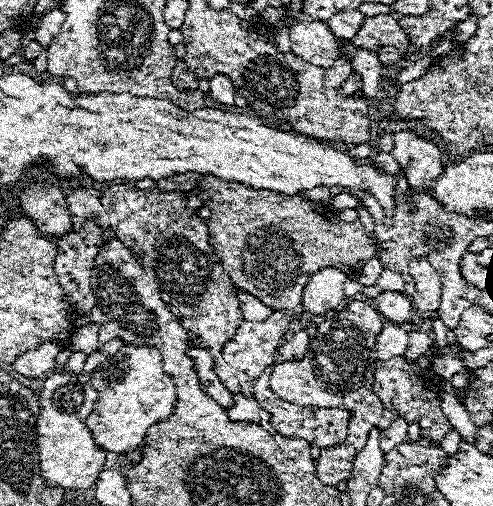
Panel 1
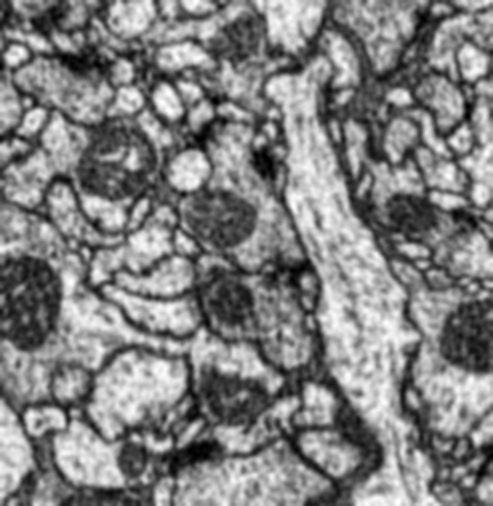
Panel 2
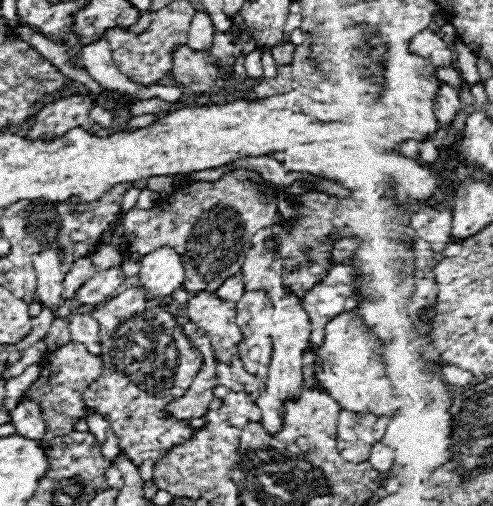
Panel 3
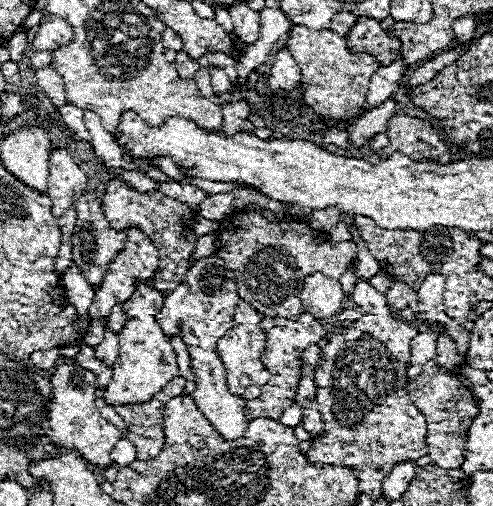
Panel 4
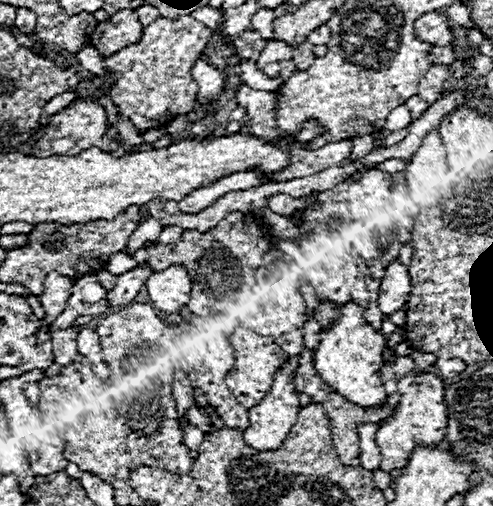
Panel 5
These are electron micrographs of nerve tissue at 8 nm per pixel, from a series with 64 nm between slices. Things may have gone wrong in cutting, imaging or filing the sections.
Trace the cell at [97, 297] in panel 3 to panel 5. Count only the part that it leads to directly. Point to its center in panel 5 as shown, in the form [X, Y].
[127, 285]

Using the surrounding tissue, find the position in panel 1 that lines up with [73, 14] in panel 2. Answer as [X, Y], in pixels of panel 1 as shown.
[485, 382]

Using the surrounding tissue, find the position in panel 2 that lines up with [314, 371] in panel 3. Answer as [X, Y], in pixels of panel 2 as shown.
[141, 345]

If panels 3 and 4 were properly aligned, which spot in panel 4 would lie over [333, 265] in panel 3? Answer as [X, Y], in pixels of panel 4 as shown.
[142, 269]

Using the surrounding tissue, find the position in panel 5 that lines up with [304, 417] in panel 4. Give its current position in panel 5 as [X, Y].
[191, 423]

